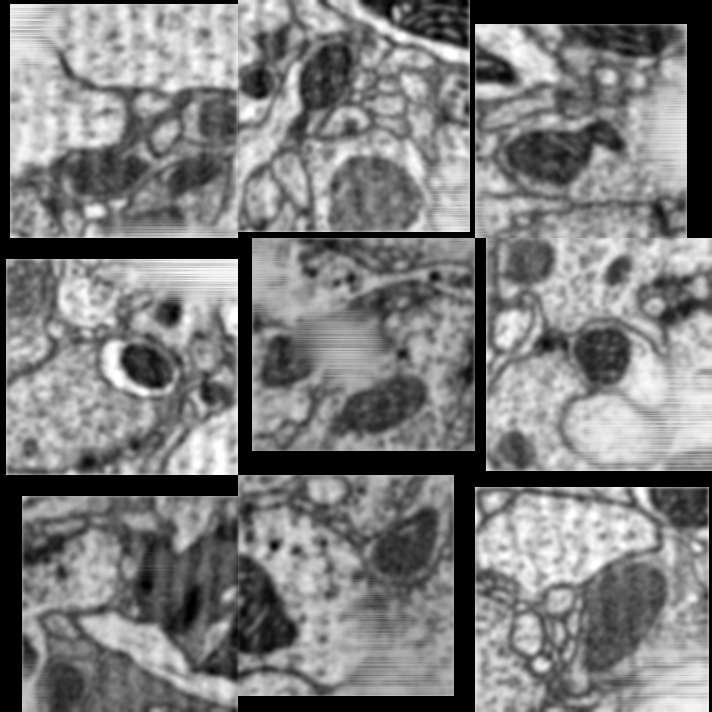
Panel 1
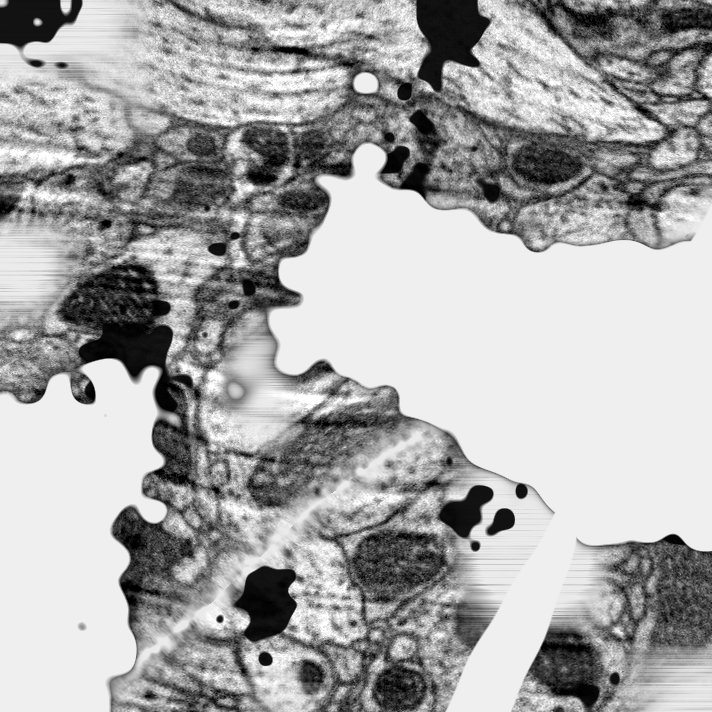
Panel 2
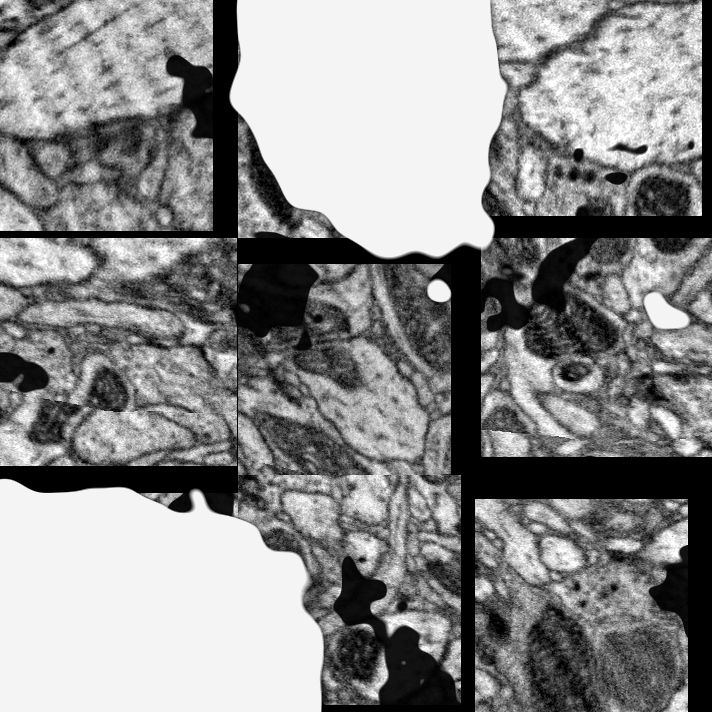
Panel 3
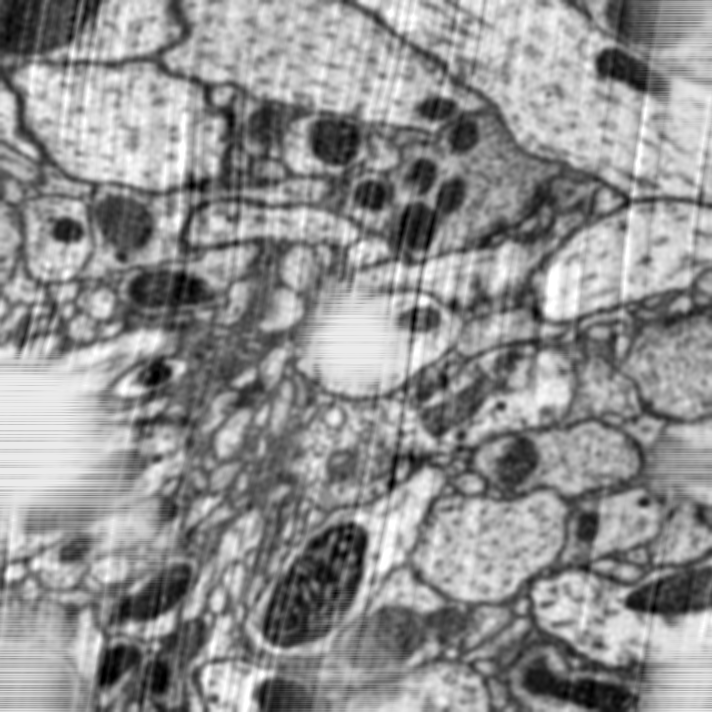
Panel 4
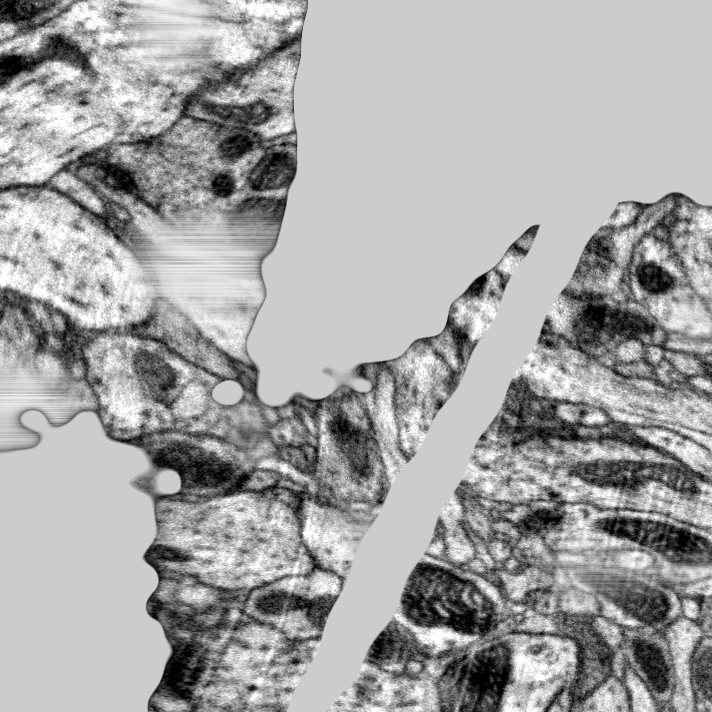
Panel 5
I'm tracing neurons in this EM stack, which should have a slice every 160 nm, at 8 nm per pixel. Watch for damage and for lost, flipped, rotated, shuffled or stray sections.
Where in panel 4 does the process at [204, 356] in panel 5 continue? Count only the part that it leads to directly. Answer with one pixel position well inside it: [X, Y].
[518, 325]

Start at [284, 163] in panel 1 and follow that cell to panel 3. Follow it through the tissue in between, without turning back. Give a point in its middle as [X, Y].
[209, 282]

